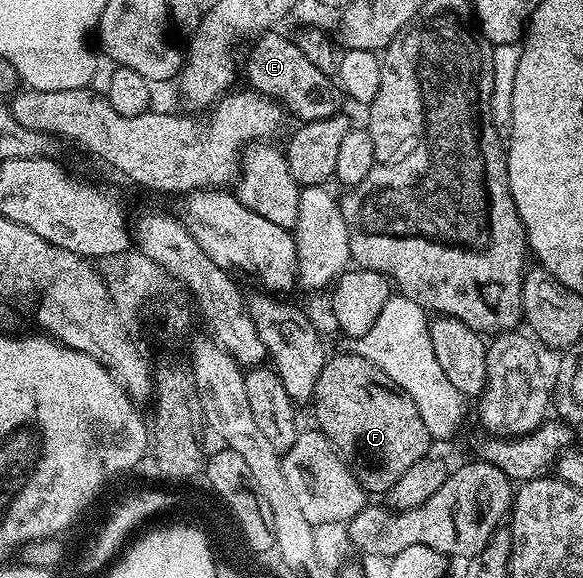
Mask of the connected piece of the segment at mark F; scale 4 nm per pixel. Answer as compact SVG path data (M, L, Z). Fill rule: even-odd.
M350 351L340 357L331 356L326 366L320 371L320 379L316 379L316 391L312 402L317 428L330 441L335 451L347 465L353 468L355 476L367 494L384 495L412 467L412 463L420 463L422 457L431 452L432 439L428 435L428 427L424 427L424 419L420 419L420 411L416 411L416 403L398 386L393 385L368 359Z

